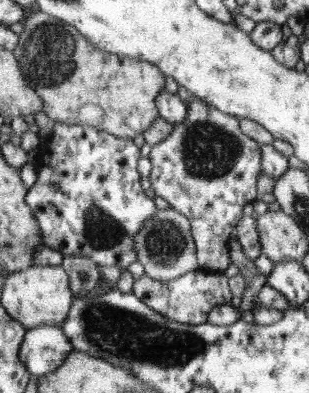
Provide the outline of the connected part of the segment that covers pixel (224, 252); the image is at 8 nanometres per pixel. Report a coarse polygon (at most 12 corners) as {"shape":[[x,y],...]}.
{"shape":[[193,95],[151,147],[151,186],[184,214],[199,269],[224,272],[261,144]]}

